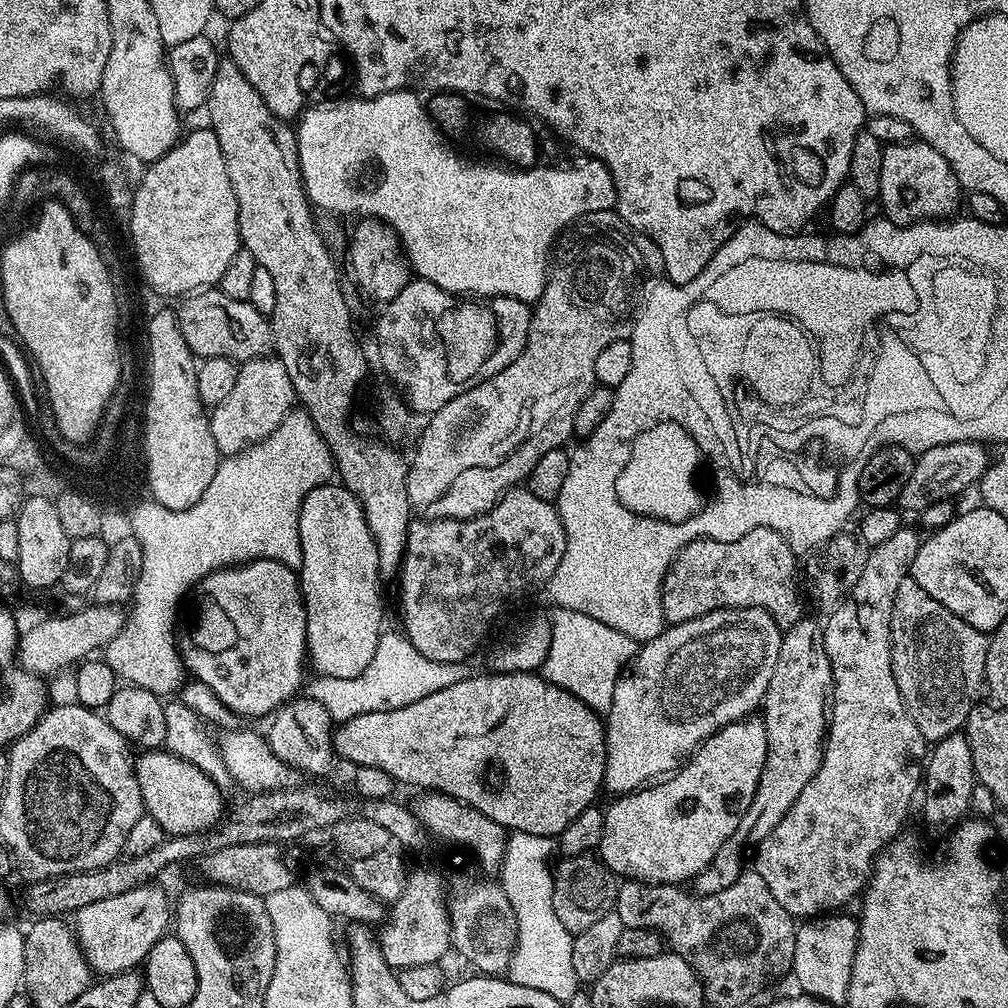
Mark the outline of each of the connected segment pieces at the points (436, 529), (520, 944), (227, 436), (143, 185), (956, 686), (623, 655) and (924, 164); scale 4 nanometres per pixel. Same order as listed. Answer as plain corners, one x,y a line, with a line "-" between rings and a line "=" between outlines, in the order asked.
517,486
505,492
500,497
500,501
491,510
469,520
425,520
423,518
413,518
408,523
404,557
400,563
398,573
398,581
400,580
400,620
404,623
404,627
402,627
404,636
414,646
414,650
418,650
418,654
422,654
426,659
434,661
436,665
459,665
459,660
466,659
483,642
484,635
488,632
488,627
495,622
496,615
503,610
504,604
510,603
515,596
524,596
527,592
534,591
535,588
543,589
547,585
548,579
554,574
554,570
558,570
558,562
562,562
562,554
566,554
566,530
562,526
562,518
556,513
555,503
538,498
524,486
=
511,833
498,869
498,880
516,915
516,949
506,973
507,979
567,1002
578,989
578,981
574,974
573,933
568,932
566,926
558,922
558,914
554,914
553,869
550,864
548,868
548,855
552,851
555,853
557,848
557,841
550,836
=
277,357
247,360
239,367
233,392
211,411
211,433
222,456
232,456
266,439
278,428
295,405
295,392
286,368
=
211,127
196,128
192,133
185,135
183,139
176,143
162,158
151,161
144,172
144,177
140,180
140,185
135,185
130,196
130,215
126,221
128,232
132,235
132,248
136,251
136,264
140,267
140,272
144,275
144,280
160,296
183,297
197,290
203,290
219,285
222,273
226,266
230,266
230,261
234,258
236,251
242,247
240,242
240,227
238,226
238,198
234,198
234,186
230,186
230,174
226,174
226,158
222,158
222,146
218,146
218,138
=
911,578
898,582
892,603
892,673
910,718
924,735
925,741
941,740
967,725
970,710
978,703
982,692
987,649
988,636
985,633
962,622
958,614
950,614
942,602
934,602
934,598
930,598
930,594
926,594
918,582
=
556,608
553,613
550,616
550,654
542,669
544,679
565,688
586,706
593,708
597,714
608,713
614,702
614,686
638,651
637,641
626,638
626,634
598,622
598,618
578,614
578,610
=
913,138
901,144
883,145
883,150
878,203
880,202
881,206
884,207
882,216
883,219
888,221
889,225
901,229
905,228
908,224
922,224
926,220
939,222
949,219
955,213
952,211
959,204
961,207
962,189
960,179
954,174
950,162
946,162
946,158
942,158
942,154
938,154
938,150
934,150
934,146
930,146
926,141
919,138

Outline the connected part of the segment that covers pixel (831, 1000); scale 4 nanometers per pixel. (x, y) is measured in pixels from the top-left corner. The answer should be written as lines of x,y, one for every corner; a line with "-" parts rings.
821,914
797,927
791,971
805,995
824,1000
832,1006
843,1005
847,1001
859,932
859,923
853,917
840,915
844,914

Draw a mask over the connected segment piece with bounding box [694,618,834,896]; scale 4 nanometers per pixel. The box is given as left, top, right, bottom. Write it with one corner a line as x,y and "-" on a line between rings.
801,618
782,635
774,678
770,678
770,686
764,695
762,719
768,753
758,778
758,786
754,790
754,798
746,814
742,814
738,826
734,826
734,834
730,834
730,838
718,846
718,854
714,854
714,858
710,858
706,867
696,875
695,895
716,894
718,890
726,890
726,886
738,882
738,878
746,871
744,859
747,856
749,859
750,853
764,841
766,834
770,834
770,830
782,822
786,810
790,810
798,794
806,790
806,782
818,774
830,723
830,689
833,684
834,673
824,649
821,621

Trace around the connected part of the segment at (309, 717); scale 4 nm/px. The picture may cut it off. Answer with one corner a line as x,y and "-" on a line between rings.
307,694
297,695
276,709
270,723
272,729
266,732
266,739
281,762
297,773
309,772
312,776
324,776
331,770
332,760
334,761
334,721
330,710
326,710
321,702

